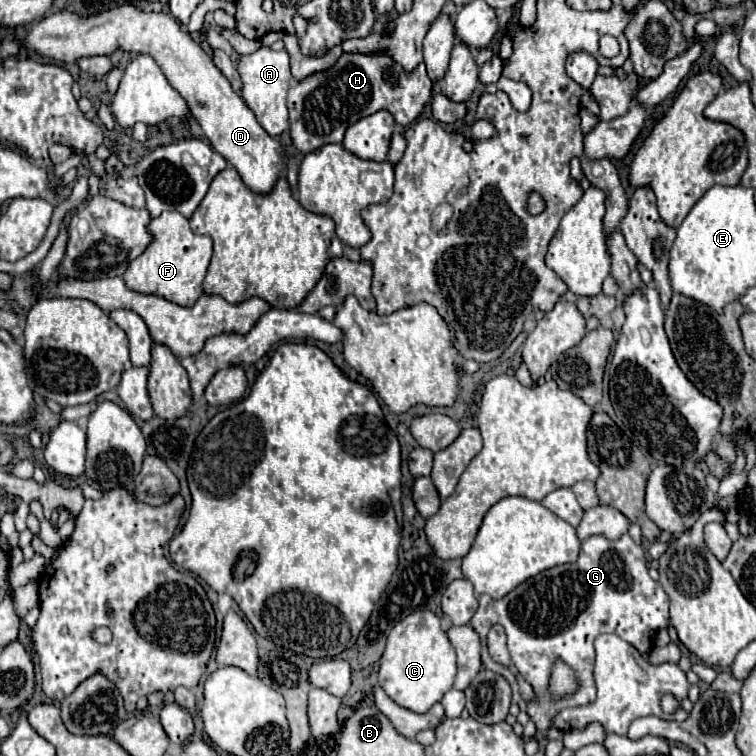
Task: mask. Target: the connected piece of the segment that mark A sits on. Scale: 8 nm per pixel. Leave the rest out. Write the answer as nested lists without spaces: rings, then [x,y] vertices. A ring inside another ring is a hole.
[[[260,46],[256,52],[246,54],[238,62],[238,74],[242,78],[242,98],[244,102],[254,110],[258,122],[264,126],[264,130],[270,136],[278,136],[284,130],[290,128],[288,122],[288,108],[286,108],[286,94],[292,84],[292,74],[290,74],[290,56],[286,50],[272,50],[266,46]]]

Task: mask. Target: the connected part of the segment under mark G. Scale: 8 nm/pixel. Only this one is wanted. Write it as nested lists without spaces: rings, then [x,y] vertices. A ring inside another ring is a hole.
[[[628,534],[620,540],[590,536],[582,542],[578,562],[544,570],[516,586],[500,600],[480,596],[480,606],[470,626],[480,634],[484,664],[488,664],[486,634],[494,624],[504,628],[512,662],[524,680],[532,684],[538,696],[538,702],[530,702],[526,712],[538,732],[546,732],[552,718],[562,708],[582,706],[594,700],[594,638],[598,634],[612,632],[638,648],[640,654],[648,654],[654,646],[658,630],[670,624],[668,594],[660,582],[650,578],[644,564],[644,550]],[[556,660],[566,662],[574,670],[578,680],[576,700],[564,700],[550,694],[550,670]]]

